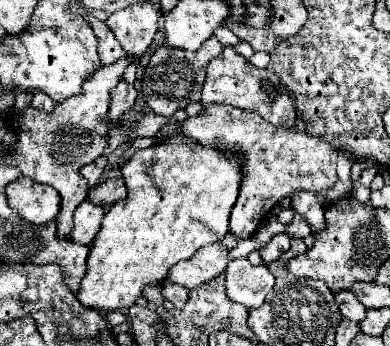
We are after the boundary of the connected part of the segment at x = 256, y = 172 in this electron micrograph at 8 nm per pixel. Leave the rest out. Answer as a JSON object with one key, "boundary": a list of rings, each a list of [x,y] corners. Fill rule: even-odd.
{"boundary":[[[209,104],[197,116],[183,120],[179,132],[191,136],[199,144],[235,146],[243,152],[243,184],[229,224],[229,232],[235,238],[253,236],[269,210],[287,194],[301,190],[319,192],[337,182],[335,148],[331,148],[331,144],[295,128],[277,128],[253,112],[243,112],[225,104]]]}

